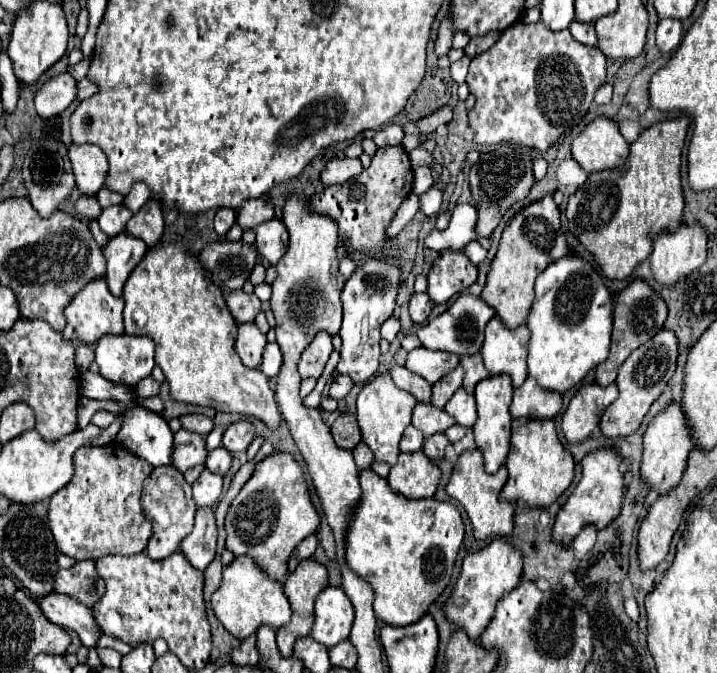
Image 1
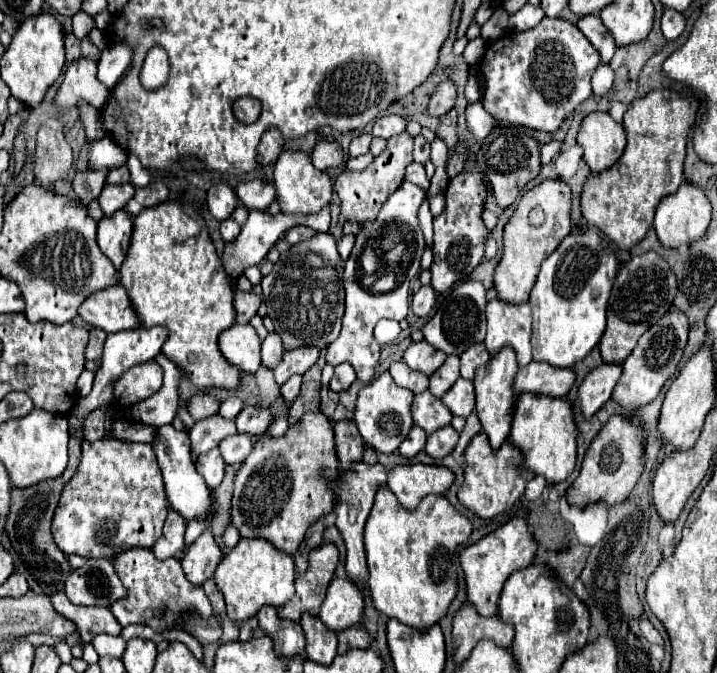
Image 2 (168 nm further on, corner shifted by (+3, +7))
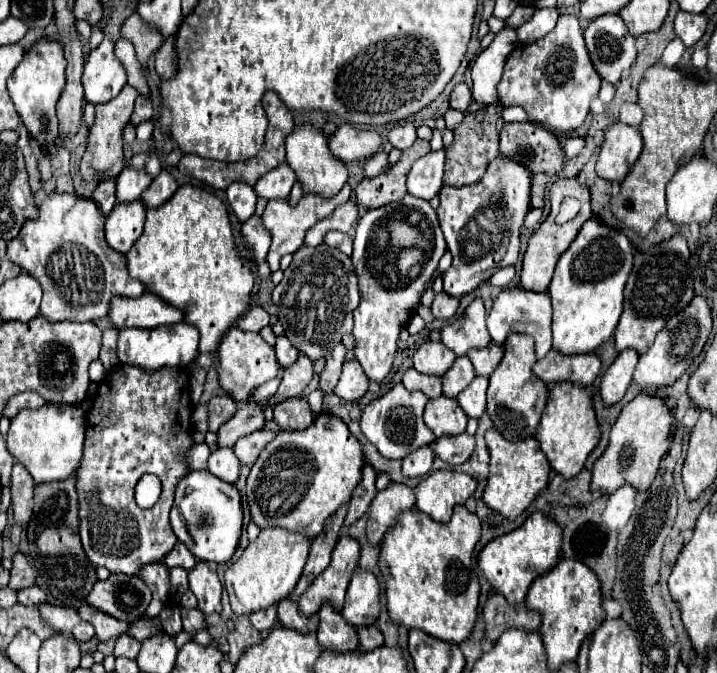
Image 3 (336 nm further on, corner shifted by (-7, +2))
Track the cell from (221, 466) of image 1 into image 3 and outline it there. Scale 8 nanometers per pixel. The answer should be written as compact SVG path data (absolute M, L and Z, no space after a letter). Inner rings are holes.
M270 428L256 430L254 434L248 434L248 436L240 438L240 440L236 442L236 446L234 446L234 452L236 452L236 456L240 458L242 464L252 466L252 464L258 460L260 452L264 450L264 446L266 446L274 436L276 436L276 430L270 430Z

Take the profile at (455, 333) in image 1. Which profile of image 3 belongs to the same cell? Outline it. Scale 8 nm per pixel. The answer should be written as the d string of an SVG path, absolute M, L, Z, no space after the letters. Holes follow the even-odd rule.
M476 298L464 316L442 328L442 344L450 348L456 356L464 356L470 348L484 348L490 344L490 334L486 328L484 302Z

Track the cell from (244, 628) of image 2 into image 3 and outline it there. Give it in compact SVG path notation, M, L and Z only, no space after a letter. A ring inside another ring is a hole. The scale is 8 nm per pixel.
M276 604L268 606L268 610L258 610L258 612L250 614L250 620L252 620L252 626L260 632L272 628L276 622Z

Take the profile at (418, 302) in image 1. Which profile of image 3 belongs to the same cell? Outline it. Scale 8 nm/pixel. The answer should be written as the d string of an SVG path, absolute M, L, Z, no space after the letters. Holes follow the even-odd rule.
M440 292L440 294L436 294L436 298L432 302L432 314L434 314L434 318L448 320L456 314L458 306L460 306L460 298L454 298L446 292Z

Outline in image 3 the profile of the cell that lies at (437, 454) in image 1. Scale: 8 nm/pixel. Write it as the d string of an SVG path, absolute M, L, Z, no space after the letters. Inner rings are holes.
M464 432L464 434L458 434L458 436L436 438L434 444L432 444L432 450L440 460L444 460L452 466L460 466L470 458L474 446L476 446L474 436Z

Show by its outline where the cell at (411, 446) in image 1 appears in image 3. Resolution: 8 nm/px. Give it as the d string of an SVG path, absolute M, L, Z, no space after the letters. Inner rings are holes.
M430 446L424 450L416 450L416 454L410 454L408 458L402 460L402 474L406 478L422 478L430 472L434 460L434 452Z

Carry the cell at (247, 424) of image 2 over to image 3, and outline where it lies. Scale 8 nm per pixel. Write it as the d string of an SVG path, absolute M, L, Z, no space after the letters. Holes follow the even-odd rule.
M288 398L274 408L274 422L282 430L306 430L314 422L314 414L306 398Z

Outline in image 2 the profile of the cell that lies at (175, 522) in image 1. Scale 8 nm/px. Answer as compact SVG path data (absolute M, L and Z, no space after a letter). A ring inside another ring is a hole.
M168 509L168 517L164 523L164 533L162 537L156 541L156 545L152 547L154 555L158 559L166 559L166 557L176 557L184 545L184 533L186 533L186 519L176 513L174 509Z

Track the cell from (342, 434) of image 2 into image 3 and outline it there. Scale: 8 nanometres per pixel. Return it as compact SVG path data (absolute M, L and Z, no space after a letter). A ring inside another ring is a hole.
M366 464L360 484L354 488L354 494L352 494L352 500L350 500L350 508L348 508L348 514L344 518L344 526L350 526L352 522L356 522L360 516L366 514L366 510L370 508L372 498L376 496L374 482L376 482L376 472L372 470L370 464Z

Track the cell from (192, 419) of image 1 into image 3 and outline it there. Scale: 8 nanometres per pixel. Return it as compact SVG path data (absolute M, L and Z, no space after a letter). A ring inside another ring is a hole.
M216 396L216 398L212 398L208 402L210 432L218 432L218 428L224 422L228 422L234 412L236 412L236 402L232 402L232 398L228 398L228 396Z

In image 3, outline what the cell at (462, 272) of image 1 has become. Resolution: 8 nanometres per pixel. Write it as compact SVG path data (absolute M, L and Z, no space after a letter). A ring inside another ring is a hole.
M494 158L480 182L464 188L440 190L438 220L444 232L452 266L442 276L444 292L456 298L478 288L502 266L514 266L520 256L520 228L530 210L532 172L516 158Z

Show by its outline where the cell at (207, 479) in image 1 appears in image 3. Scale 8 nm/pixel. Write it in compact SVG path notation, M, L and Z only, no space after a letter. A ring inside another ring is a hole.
M224 446L224 448L216 450L214 454L210 454L208 470L214 476L218 476L220 480L234 484L236 478L238 478L238 474L240 474L240 462L238 462L234 450L228 448L228 446Z

